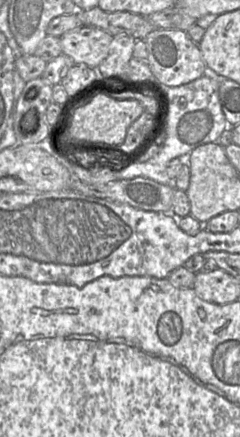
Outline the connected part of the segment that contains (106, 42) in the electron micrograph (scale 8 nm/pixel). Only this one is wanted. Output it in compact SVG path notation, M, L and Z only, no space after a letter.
M81 26L68 31L60 37L62 53L69 56L75 64L85 64L97 68L108 56L113 36L108 32L89 26Z

